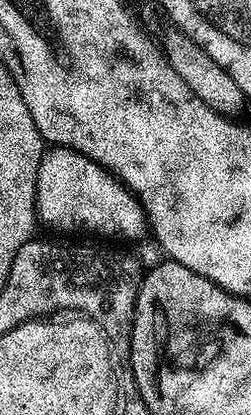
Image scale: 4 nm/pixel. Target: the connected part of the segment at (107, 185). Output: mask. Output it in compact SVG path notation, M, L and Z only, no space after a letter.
M52 148L44 152L37 173L35 209L40 222L63 233L85 235L88 229L102 229L103 233L123 233L120 242L138 241L135 233L148 232L147 217L141 203L129 192L110 169L90 161L83 153L72 149Z

